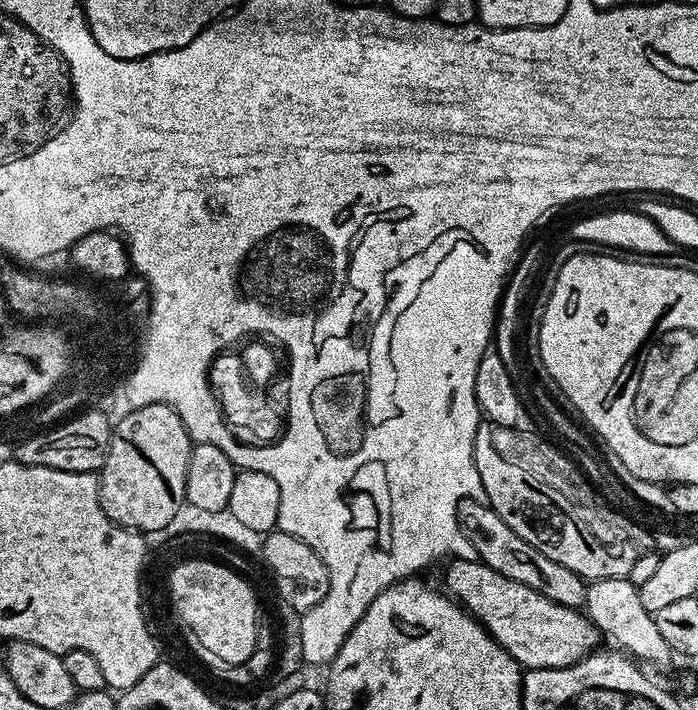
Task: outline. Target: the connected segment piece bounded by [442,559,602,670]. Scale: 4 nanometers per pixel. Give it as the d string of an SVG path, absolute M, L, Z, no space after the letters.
M453 559L444 572L443 591L451 596L464 611L476 617L476 621L512 655L521 669L561 668L579 664L602 640L602 633L592 624L580 608L562 606L550 602L538 590L522 586L490 570L479 560Z

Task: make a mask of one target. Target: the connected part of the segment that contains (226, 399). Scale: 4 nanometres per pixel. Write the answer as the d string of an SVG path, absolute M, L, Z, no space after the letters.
M248 342L244 346L241 352L225 350L211 361L208 383L216 394L216 403L224 413L225 421L233 429L241 433L249 432L253 441L272 442L282 431L282 416L268 405L268 400L264 397L264 387L276 376L276 356L271 352L273 349L264 342Z

